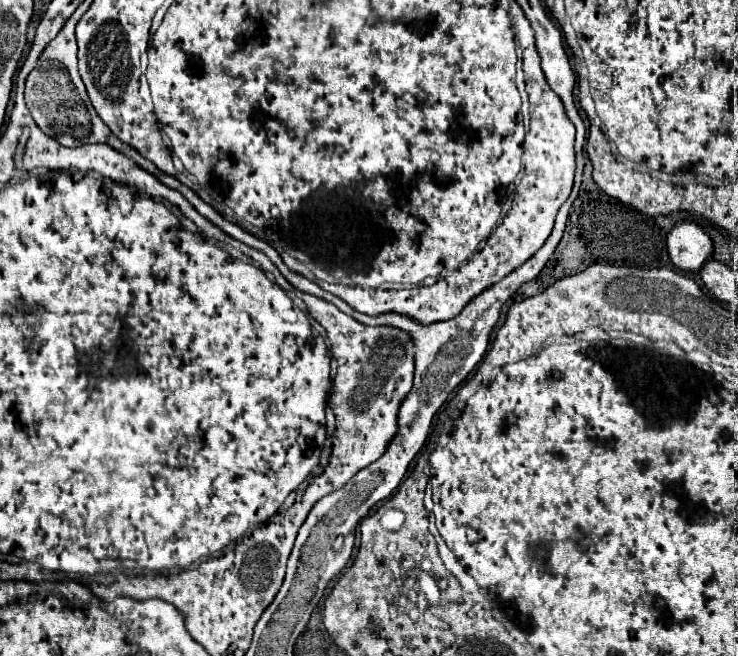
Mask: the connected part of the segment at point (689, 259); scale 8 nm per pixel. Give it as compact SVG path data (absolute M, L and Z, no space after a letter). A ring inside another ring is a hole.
M682 221L668 233L668 255L672 263L684 271L700 271L704 259L712 255L708 233L694 221Z

